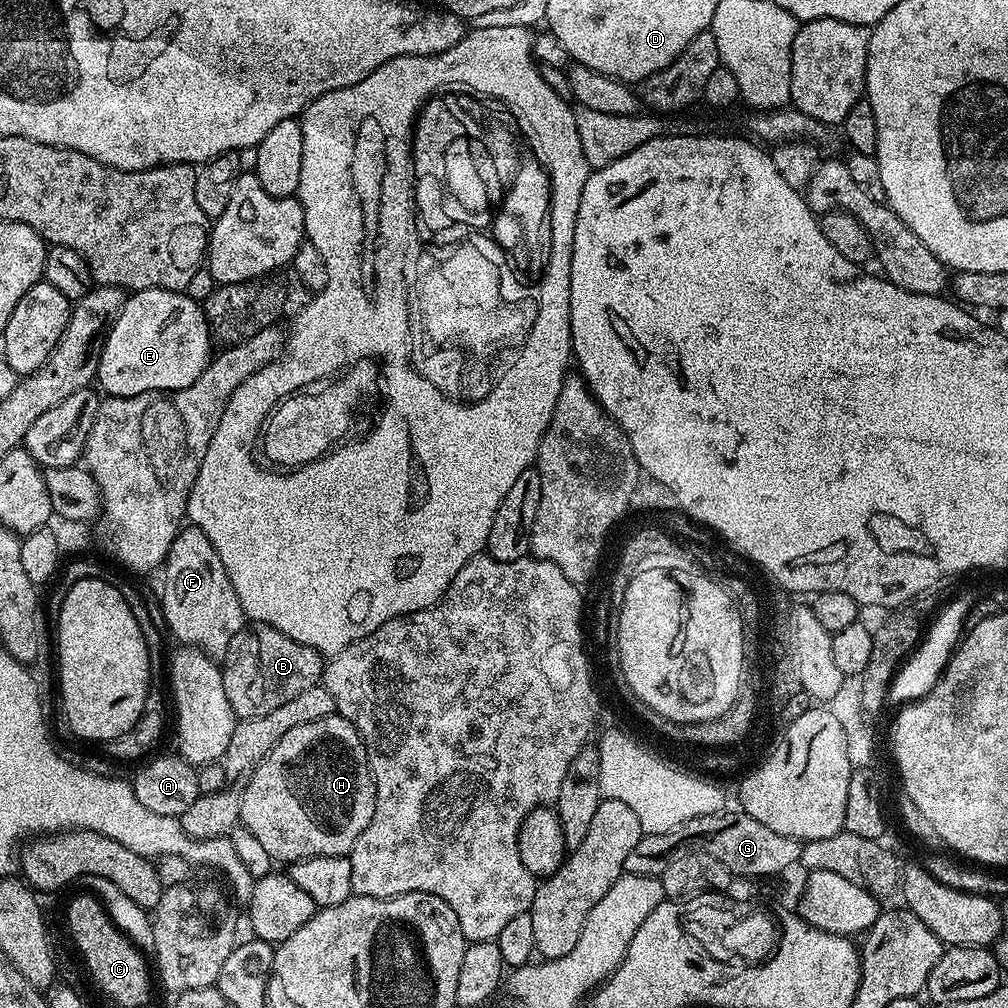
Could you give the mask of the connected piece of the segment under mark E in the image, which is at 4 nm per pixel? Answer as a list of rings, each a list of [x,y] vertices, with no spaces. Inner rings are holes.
[[[143,288],[141,292],[132,292],[125,299],[123,306],[120,307],[120,313],[116,315],[115,320],[112,321],[110,327],[107,329],[106,335],[102,340],[102,347],[98,352],[96,380],[101,389],[103,389],[102,387],[105,388],[105,393],[108,396],[133,396],[134,394],[146,394],[147,392],[177,392],[194,383],[202,374],[202,370],[206,370],[208,361],[214,355],[214,347],[212,348],[212,344],[214,345],[213,334],[208,329],[208,320],[204,316],[203,307],[197,301],[190,299],[184,292],[171,292],[165,288]]]

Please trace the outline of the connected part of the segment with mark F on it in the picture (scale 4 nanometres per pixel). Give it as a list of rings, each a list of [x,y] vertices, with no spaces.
[[[195,526],[181,527],[170,546],[163,572],[164,601],[160,608],[164,611],[166,628],[168,623],[167,631],[172,631],[181,645],[195,646],[213,658],[223,657],[228,643],[241,635],[240,627],[246,624],[246,617],[234,586],[230,586],[226,566],[222,566],[222,558],[218,558],[218,550],[214,550],[210,538]]]

